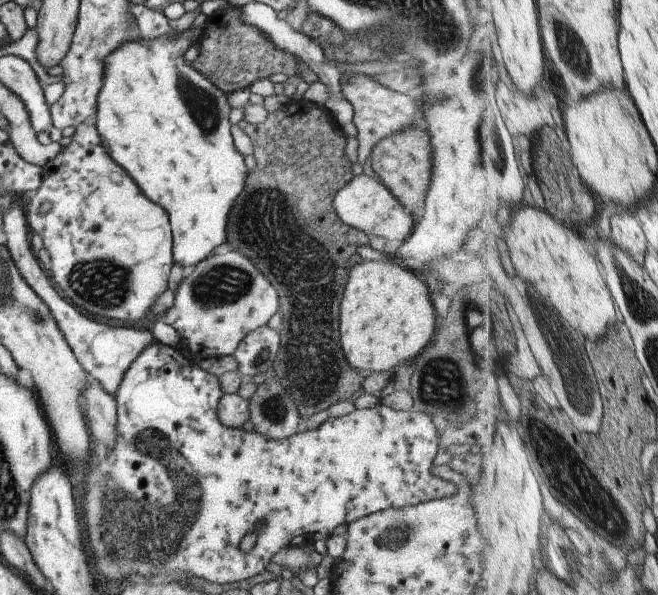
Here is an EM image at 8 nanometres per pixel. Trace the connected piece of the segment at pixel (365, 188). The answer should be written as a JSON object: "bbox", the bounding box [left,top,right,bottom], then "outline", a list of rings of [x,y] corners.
{"bbox":[334,176,415,241],"outline":[[[354,176],[348,184],[334,194],[336,218],[347,228],[353,227],[372,237],[405,241],[413,232],[415,215],[406,214],[403,205],[389,192],[389,189],[372,176]]]}

